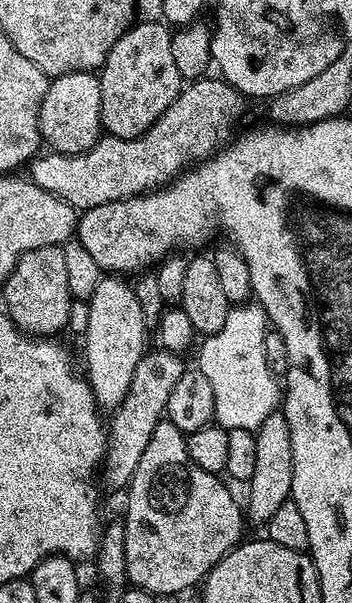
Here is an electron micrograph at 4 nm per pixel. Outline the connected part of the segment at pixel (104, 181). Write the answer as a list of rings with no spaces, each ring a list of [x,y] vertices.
[[[201,78],[185,83],[175,102],[162,113],[158,122],[154,122],[154,126],[150,126],[150,130],[146,130],[141,136],[123,140],[117,136],[104,134],[89,152],[71,156],[49,151],[48,156],[37,155],[30,164],[31,180],[42,186],[42,190],[57,193],[77,210],[102,206],[106,202],[118,202],[131,196],[143,196],[146,192],[155,192],[168,187],[181,172],[211,157],[233,135],[232,127],[239,122],[240,115],[244,112],[246,100],[237,88],[230,86],[223,78],[208,79]]]

